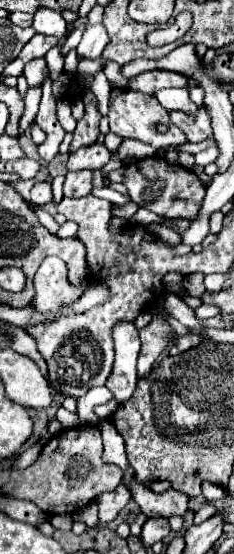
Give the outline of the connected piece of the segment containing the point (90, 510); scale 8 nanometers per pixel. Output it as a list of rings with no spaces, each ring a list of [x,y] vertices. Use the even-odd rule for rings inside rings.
[[[91,502],[91,504],[89,504],[89,506],[85,506],[83,510],[75,512],[75,514],[73,514],[73,520],[81,520],[81,522],[85,522],[89,528],[99,526],[99,518],[97,518],[97,504],[95,504],[95,502]]]

